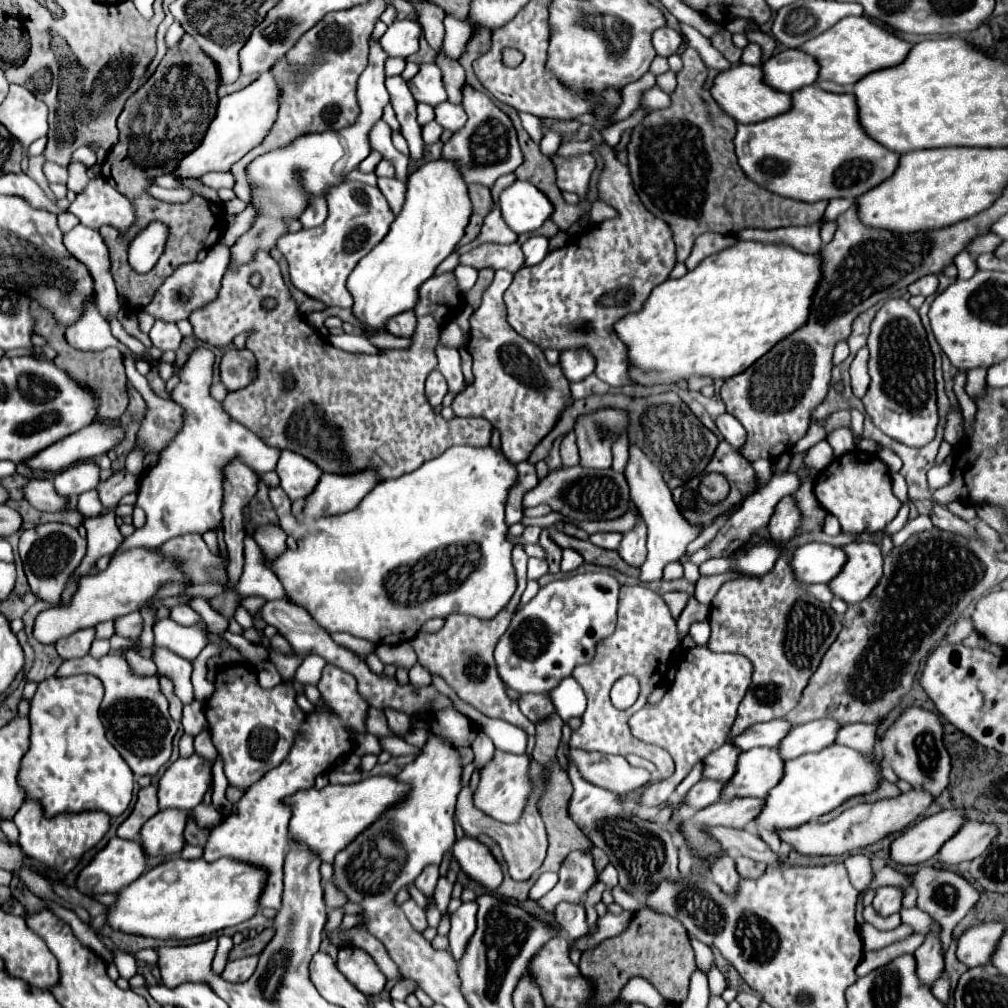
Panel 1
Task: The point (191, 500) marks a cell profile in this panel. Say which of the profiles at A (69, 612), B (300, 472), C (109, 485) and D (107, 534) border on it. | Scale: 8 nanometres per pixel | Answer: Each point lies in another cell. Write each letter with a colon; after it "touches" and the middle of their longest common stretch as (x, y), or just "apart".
A: touches (131, 548)
B: touches (277, 460)
C: touches (137, 484)
D: touches (118, 545)

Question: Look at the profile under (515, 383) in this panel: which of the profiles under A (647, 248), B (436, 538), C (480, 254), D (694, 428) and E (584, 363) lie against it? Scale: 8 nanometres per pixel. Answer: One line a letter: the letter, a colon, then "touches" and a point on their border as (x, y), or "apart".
A: touches (511, 325)
B: touches (507, 458)
C: touches (504, 271)
D: touches (551, 429)
E: touches (563, 374)

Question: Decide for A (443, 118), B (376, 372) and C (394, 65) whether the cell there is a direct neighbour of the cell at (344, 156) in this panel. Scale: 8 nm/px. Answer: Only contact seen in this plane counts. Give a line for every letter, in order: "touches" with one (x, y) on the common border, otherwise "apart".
A: apart
B: touches (250, 261)
C: touches (384, 67)

